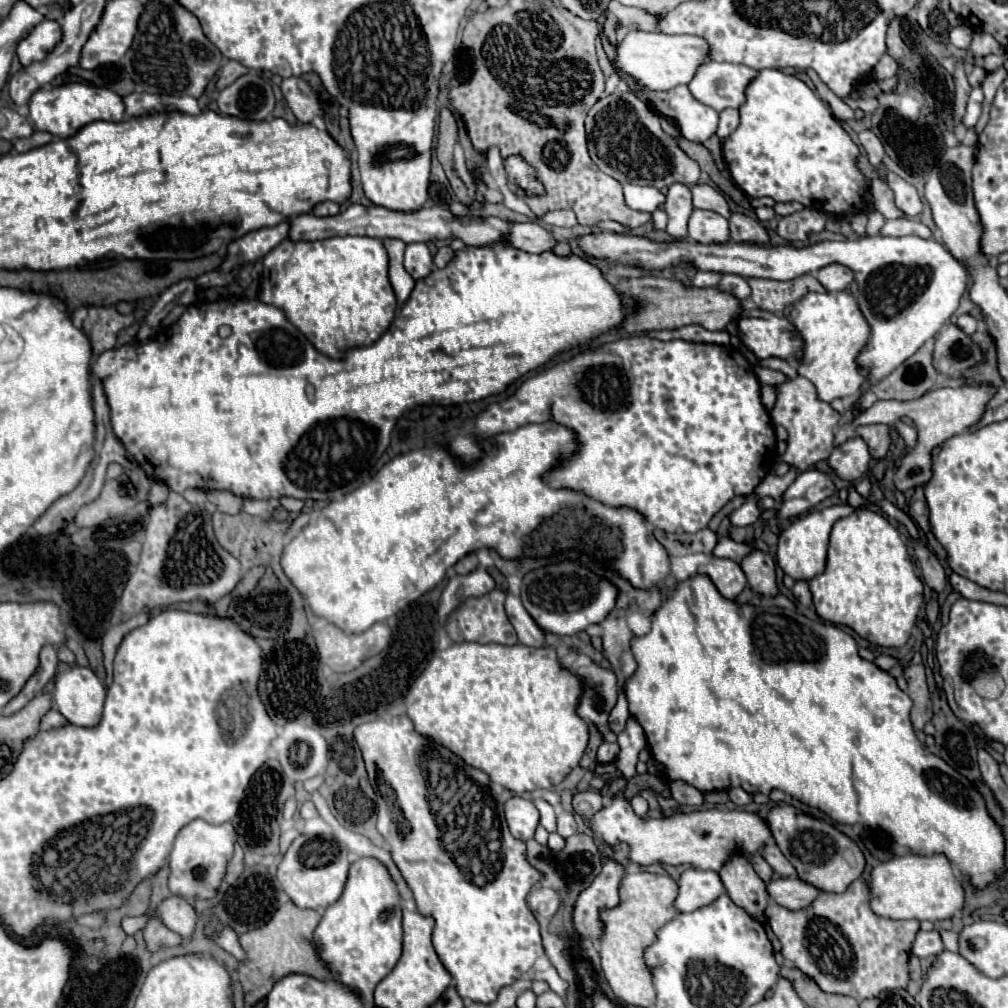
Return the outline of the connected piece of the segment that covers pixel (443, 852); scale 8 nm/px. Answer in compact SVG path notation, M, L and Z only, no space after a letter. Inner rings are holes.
M406 716L390 724L372 720L354 732L370 778L376 778L378 794L378 832L390 844L392 860L410 886L416 906L422 914L434 918L434 950L456 980L456 990L464 1000L490 1004L498 998L500 988L514 984L526 974L538 956L544 954L540 926L526 904L530 888L538 882L538 872L526 862L526 846L514 838L502 818L502 806L496 806L488 774L462 762L450 750L416 734ZM380 782L390 788L392 796L380 792Z

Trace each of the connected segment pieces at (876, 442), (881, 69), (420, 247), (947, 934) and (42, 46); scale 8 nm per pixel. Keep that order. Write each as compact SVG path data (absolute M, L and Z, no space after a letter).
M872 424L872 426L856 426L856 436L860 436L868 448L870 456L874 460L880 460L886 456L890 448L890 426L886 424Z
M886 52L882 58L880 58L880 62L876 64L876 78L890 78L890 76L894 76L898 72L898 64L894 62L894 58Z
M422 242L420 244L408 244L406 252L404 252L404 268L416 280L426 278L434 268L432 254L430 254L428 246Z
M940 930L940 936L942 936L942 942L944 942L946 950L950 950L950 952L958 950L958 934L956 932L952 932L952 930Z
M42 20L16 48L22 66L28 66L30 62L38 62L38 58L44 58L46 50L50 50L54 42L58 42L58 24L52 20Z

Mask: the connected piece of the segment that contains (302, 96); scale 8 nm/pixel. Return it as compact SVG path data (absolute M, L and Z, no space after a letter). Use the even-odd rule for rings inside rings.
M284 78L280 88L298 122L312 122L316 114L322 116L322 108L316 94L312 92L310 84L302 78Z

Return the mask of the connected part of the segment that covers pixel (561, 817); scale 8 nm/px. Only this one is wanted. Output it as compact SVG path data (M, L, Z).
M560 812L558 816L556 816L556 824L558 824L558 834L562 836L562 838L568 838L568 836L572 836L572 834L576 834L576 820L574 820L574 816L570 814L570 812Z

